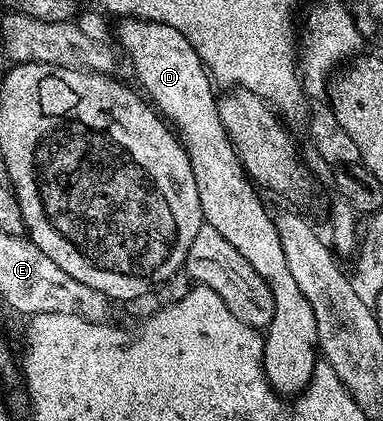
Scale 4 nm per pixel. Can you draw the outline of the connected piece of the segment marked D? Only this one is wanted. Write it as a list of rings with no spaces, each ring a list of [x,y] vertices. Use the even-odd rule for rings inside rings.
[[[120,17],[118,22],[119,27],[115,30],[116,36],[119,37],[118,49],[120,51],[123,49],[131,57],[131,66],[135,69],[140,84],[143,85],[142,93],[150,99],[160,115],[178,131],[186,145],[189,164],[193,168],[193,180],[197,180],[197,200],[201,200],[204,223],[212,225],[225,240],[229,240],[272,290],[275,311],[270,326],[265,330],[263,370],[266,371],[269,384],[275,389],[276,394],[298,396],[310,384],[315,374],[319,345],[317,316],[313,316],[313,308],[309,308],[309,300],[305,300],[301,288],[297,288],[297,280],[293,280],[289,272],[289,263],[285,260],[285,248],[281,248],[281,240],[277,234],[272,211],[267,211],[266,204],[259,199],[260,191],[248,177],[247,171],[243,168],[243,161],[239,159],[239,153],[235,151],[230,136],[221,124],[213,79],[207,67],[203,65],[201,56],[197,56],[193,44],[189,44],[187,37],[177,28],[169,28],[169,24],[150,22],[144,18]]]

